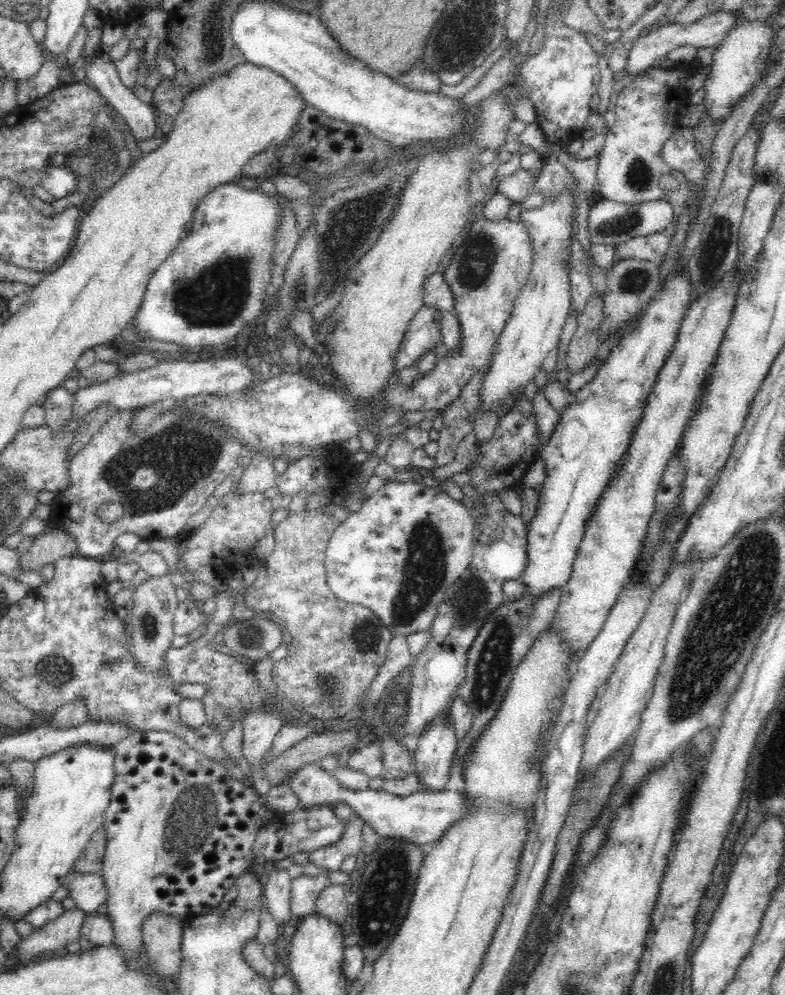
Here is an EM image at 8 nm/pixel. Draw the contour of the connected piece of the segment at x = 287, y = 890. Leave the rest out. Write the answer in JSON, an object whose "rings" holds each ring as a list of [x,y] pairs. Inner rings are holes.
{"rings":[[[287,869],[270,872],[263,890],[263,904],[277,924],[293,922],[291,914],[291,880]]]}

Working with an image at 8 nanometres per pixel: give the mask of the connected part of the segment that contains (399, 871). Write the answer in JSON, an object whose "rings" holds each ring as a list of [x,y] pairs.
{"rings":[[[380,838],[364,872],[355,876],[353,891],[356,898],[349,907],[350,926],[357,944],[364,951],[365,966],[374,966],[374,961],[386,950],[406,918],[425,854],[421,846],[403,838]]]}

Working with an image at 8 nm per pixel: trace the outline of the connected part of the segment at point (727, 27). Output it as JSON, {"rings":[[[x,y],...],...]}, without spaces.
{"rings":[[[733,11],[716,12],[700,18],[696,23],[687,26],[678,25],[674,22],[660,26],[646,35],[638,38],[638,41],[630,48],[628,58],[626,60],[626,72],[628,75],[638,75],[641,71],[648,69],[654,64],[656,58],[667,56],[669,52],[681,46],[690,45],[699,48],[716,47],[721,41],[727,38],[729,33],[733,32],[733,28],[737,26],[739,18]]]}

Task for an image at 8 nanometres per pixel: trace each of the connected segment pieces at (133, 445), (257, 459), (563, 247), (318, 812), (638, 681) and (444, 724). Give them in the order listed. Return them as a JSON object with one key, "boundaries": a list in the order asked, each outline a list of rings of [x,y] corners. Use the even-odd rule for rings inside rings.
{"boundaries":[[[[175,403],[173,406],[162,407],[156,420],[152,420],[152,424],[140,432],[129,428],[133,417],[131,409],[119,410],[71,458],[67,466],[70,485],[57,494],[51,505],[52,513],[48,523],[52,521],[56,529],[76,539],[78,556],[103,559],[115,551],[114,542],[120,534],[126,532],[140,536],[141,540],[154,541],[183,536],[186,522],[190,523],[190,518],[198,515],[214,490],[230,476],[234,468],[238,468],[236,459],[246,451],[243,444],[225,426],[207,422],[203,416],[197,416],[183,406],[183,403]],[[109,501],[120,503],[124,514],[119,521],[101,522],[97,519],[97,509],[109,504]]],[[[265,450],[252,454],[251,461],[243,468],[239,478],[238,495],[249,493],[264,493],[267,489],[275,486],[276,471],[273,467],[274,458],[269,458]]],[[[571,190],[540,207],[522,209],[519,220],[526,227],[533,244],[533,261],[526,285],[518,293],[512,314],[503,328],[493,351],[489,369],[480,387],[479,411],[502,410],[508,400],[536,376],[548,352],[557,347],[571,307],[569,246],[571,222],[576,204]]],[[[326,806],[307,807],[284,813],[282,810],[266,809],[257,828],[253,844],[253,854],[257,861],[280,861],[296,853],[311,853],[322,847],[334,844],[345,831],[345,824],[332,808]]],[[[693,559],[677,565],[667,574],[661,586],[653,592],[638,629],[626,642],[620,658],[614,664],[614,670],[596,700],[597,715],[588,724],[587,735],[583,742],[580,778],[586,777],[586,774],[590,774],[604,760],[614,756],[628,742],[629,736],[638,729],[641,714],[653,693],[654,679],[664,658],[665,642],[674,624],[674,615],[679,604],[684,600],[691,580],[697,572],[700,572],[702,564],[704,561]]],[[[442,710],[414,742],[413,762],[423,790],[444,790],[452,776],[452,758],[456,752],[456,735],[450,711]]]]}

